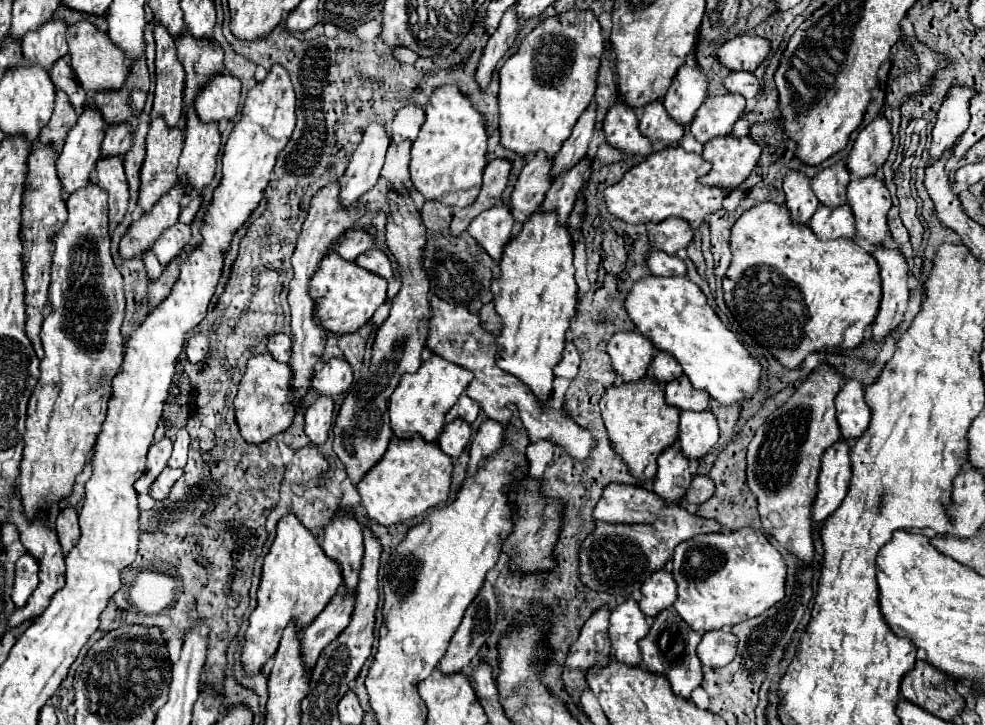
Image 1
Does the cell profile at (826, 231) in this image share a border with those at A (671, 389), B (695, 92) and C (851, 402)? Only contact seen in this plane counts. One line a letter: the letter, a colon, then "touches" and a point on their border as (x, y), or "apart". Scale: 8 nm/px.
A: apart
B: apart
C: apart

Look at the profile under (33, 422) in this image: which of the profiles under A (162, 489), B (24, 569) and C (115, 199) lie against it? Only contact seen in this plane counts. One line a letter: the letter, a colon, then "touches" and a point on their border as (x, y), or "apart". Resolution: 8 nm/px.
A: apart
B: apart
C: touches (107, 203)

